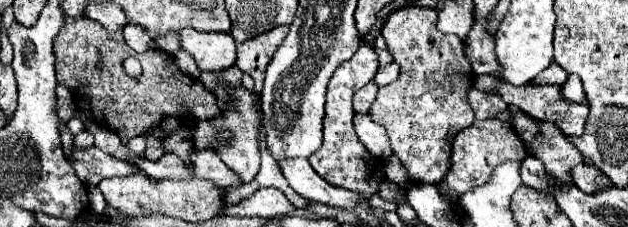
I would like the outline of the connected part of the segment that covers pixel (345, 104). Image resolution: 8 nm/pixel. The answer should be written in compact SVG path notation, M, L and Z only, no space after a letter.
M361 45L359 51L345 63L341 63L335 71L335 75L329 81L327 87L327 103L325 103L325 119L323 119L323 145L321 149L309 157L311 167L329 183L343 187L343 189L353 189L357 193L363 193L363 197L371 197L377 193L379 183L385 179L383 175L383 161L381 159L373 159L373 155L369 155L365 151L365 147L361 145L361 141L355 135L353 129L353 105L351 105L351 97L365 87L375 71L379 67L377 55L373 51L371 45Z

